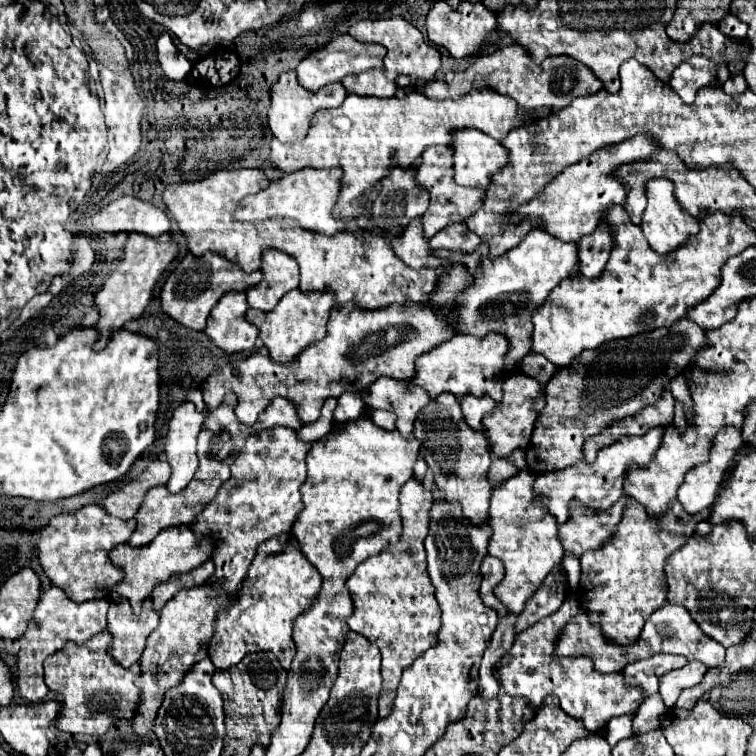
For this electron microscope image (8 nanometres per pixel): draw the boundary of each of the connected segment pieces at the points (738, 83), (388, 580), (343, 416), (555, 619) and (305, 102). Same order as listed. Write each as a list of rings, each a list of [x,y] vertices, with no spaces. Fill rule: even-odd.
[[[733,74],[733,76],[723,84],[723,90],[725,90],[727,94],[731,94],[731,96],[739,96],[739,94],[743,94],[747,88],[749,88],[749,86],[747,86],[743,74]]]
[[[411,478],[401,490],[403,534],[397,542],[391,542],[385,552],[367,558],[347,580],[347,588],[355,602],[355,612],[347,620],[353,632],[363,634],[381,652],[381,676],[383,690],[379,700],[379,716],[391,714],[395,690],[401,680],[401,672],[437,642],[437,630],[441,626],[441,610],[435,600],[435,590],[429,580],[423,540],[429,530],[429,510],[433,506],[431,492]]]
[[[345,392],[345,396],[339,396],[339,404],[335,408],[335,420],[347,420],[357,418],[365,408],[365,402],[357,392]]]
[[[571,594],[563,602],[561,610],[553,612],[549,618],[543,618],[541,622],[537,622],[537,626],[531,626],[529,630],[515,636],[515,644],[503,656],[503,666],[497,670],[497,676],[501,678],[501,686],[509,696],[529,700],[529,706],[535,712],[543,704],[545,696],[549,694],[557,696],[565,714],[581,720],[585,730],[597,734],[605,730],[607,722],[613,716],[633,714],[643,702],[645,692],[639,686],[631,686],[623,672],[613,672],[613,674],[597,672],[589,656],[563,658],[563,656],[553,654],[563,628],[571,620],[575,620],[575,616],[579,614],[581,614],[581,606],[577,598],[573,598]]]
[[[295,70],[283,72],[281,78],[277,80],[277,84],[271,90],[271,108],[269,108],[269,128],[273,132],[273,136],[283,142],[283,144],[291,144],[291,142],[301,142],[307,132],[309,132],[309,124],[313,120],[313,114],[317,110],[325,110],[325,108],[337,108],[343,104],[347,92],[341,84],[329,84],[325,88],[321,88],[317,94],[309,94],[303,86],[299,86],[297,82],[297,74]]]

